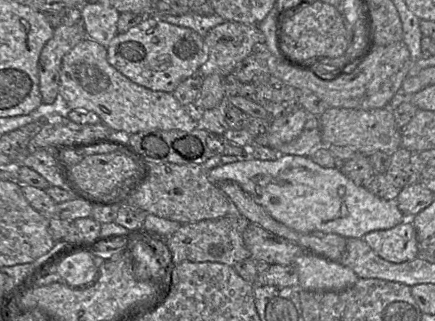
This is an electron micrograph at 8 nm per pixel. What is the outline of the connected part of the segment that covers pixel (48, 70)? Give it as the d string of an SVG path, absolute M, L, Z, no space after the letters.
M83 19L71 26L54 28L54 34L43 46L38 61L39 90L43 103L53 104L56 101L63 57L85 37Z

